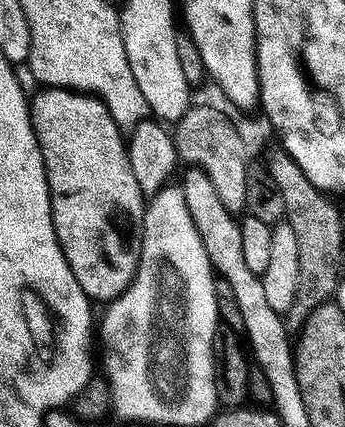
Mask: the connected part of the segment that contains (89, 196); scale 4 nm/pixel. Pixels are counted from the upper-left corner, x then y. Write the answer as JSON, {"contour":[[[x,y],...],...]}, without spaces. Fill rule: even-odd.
{"contour":[[[45,88],[40,91],[42,94],[32,99],[31,113],[33,115],[33,131],[37,137],[37,146],[41,149],[41,155],[45,161],[45,175],[49,177],[49,194],[53,198],[53,223],[55,224],[55,232],[57,238],[61,242],[61,246],[65,250],[65,258],[69,261],[69,267],[75,272],[75,276],[79,280],[79,284],[83,288],[83,292],[94,303],[110,304],[121,294],[127,292],[129,286],[137,276],[138,267],[138,255],[135,250],[125,243],[123,235],[117,231],[117,226],[113,223],[113,213],[116,210],[137,210],[142,209],[141,201],[143,201],[143,195],[139,183],[137,183],[136,177],[132,172],[132,164],[129,162],[129,155],[127,153],[127,142],[123,137],[123,131],[120,126],[117,125],[117,121],[113,119],[113,111],[98,97],[90,96],[88,93],[78,92],[68,88]]]}

